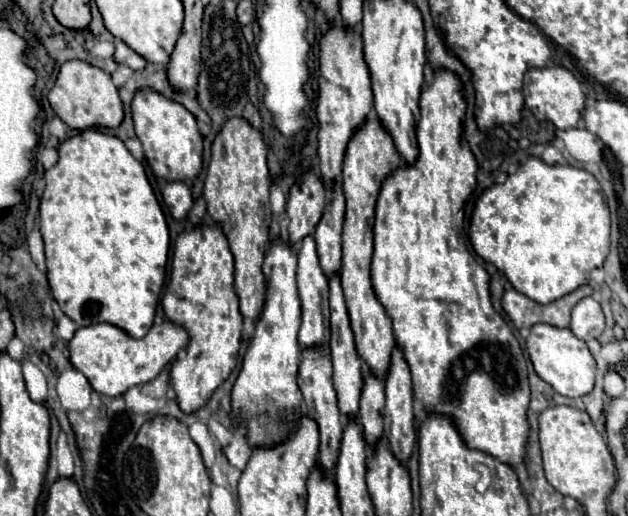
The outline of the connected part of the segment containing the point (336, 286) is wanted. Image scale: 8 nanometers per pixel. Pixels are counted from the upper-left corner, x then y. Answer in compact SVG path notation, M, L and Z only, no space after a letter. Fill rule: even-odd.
M332 276L332 280L330 280L330 314L332 314L330 316L330 330L332 330L330 356L332 356L332 366L334 366L334 388L338 392L340 412L348 418L354 418L358 414L358 402L360 402L360 392L364 386L364 376L362 376L362 360L356 354L354 334L350 328L348 310L346 310L346 302L344 302L344 294L342 294L338 276Z

